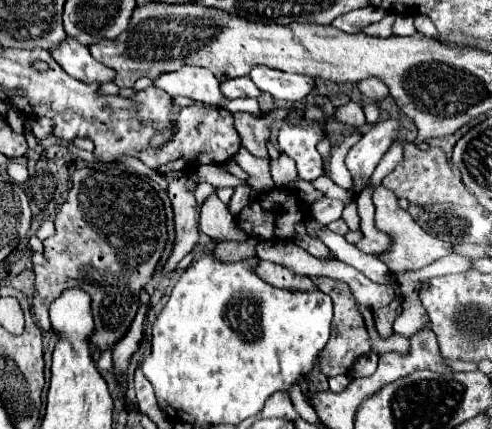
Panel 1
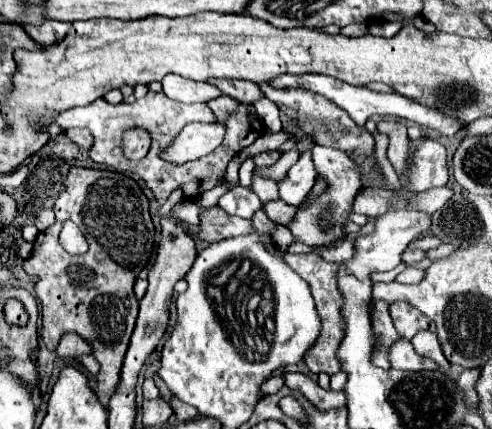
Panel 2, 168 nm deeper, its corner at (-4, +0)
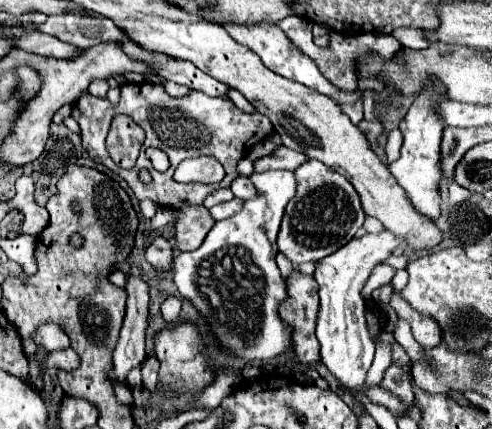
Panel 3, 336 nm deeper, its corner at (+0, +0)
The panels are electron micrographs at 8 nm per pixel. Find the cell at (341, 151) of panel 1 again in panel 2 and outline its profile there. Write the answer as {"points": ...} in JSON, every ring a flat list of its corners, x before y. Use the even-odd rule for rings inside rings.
{"points":[[280,74,272,80,272,84,280,86,280,88,308,88,308,90,314,90,314,92,320,92,322,96,326,96,328,100,336,102,342,110,348,112,348,116,356,122,356,124,362,124,370,118,370,116,394,116,394,118,404,118,404,120,412,120,420,126,426,126,426,128,432,128,432,130,438,130,442,136,454,136,458,134,458,130,462,128,460,120,456,116,450,116,442,110,436,110,436,108,428,108,416,100,410,100,406,96,400,96,396,92,392,94,380,94,380,92,372,92,368,88,358,88,358,86,352,86,352,84,344,84,342,80,336,80,332,76,326,76,326,74]]}

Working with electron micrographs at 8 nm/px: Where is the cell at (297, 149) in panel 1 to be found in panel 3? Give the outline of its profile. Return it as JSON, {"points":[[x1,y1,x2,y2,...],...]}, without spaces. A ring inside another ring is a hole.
{"points":[[292,170,252,174,250,180,258,188,258,196,254,200,246,200,242,212,216,222,198,250,180,252,174,260,174,284,178,286,178,292,186,300,190,300,200,316,208,322,210,332,218,340,222,352,244,362,272,360,292,350,292,328,288,328,288,324,284,324,284,320,280,320,278,316,278,306,288,298,288,284,276,264,276,236,280,230,284,208,296,192,296,180]]}

